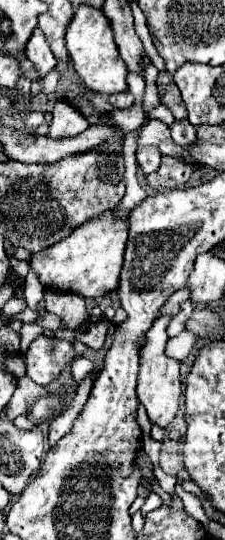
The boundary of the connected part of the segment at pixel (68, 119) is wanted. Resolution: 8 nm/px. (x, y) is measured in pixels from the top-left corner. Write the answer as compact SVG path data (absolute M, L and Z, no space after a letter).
M61 95L55 101L53 121L49 125L49 137L53 137L53 139L73 137L73 135L83 133L87 127L89 127L89 123L83 117L83 113L77 107L73 107L65 95Z

